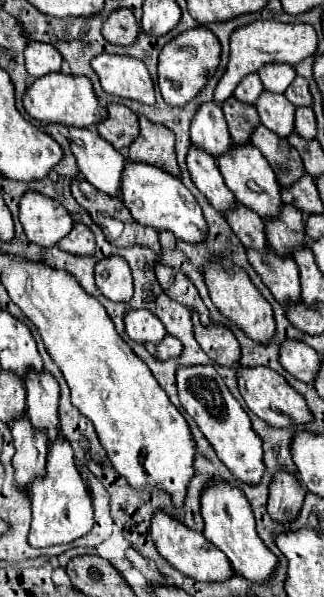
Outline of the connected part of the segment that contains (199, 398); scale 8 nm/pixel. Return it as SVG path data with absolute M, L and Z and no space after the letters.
M195 364L177 368L177 388L181 406L197 422L199 430L215 448L221 462L231 470L231 474L247 484L257 484L263 476L263 448L261 438L251 428L247 412L233 398L223 378L217 374L213 364Z

